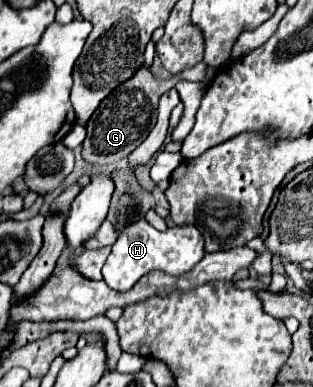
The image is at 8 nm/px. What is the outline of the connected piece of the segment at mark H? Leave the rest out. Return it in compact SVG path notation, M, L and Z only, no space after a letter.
M137 220L135 224L127 226L123 234L113 244L113 250L103 266L103 280L113 290L125 292L129 290L141 276L149 274L151 270L165 270L169 274L185 274L203 258L203 236L195 226L173 226L165 232L155 230L147 224L147 220Z

